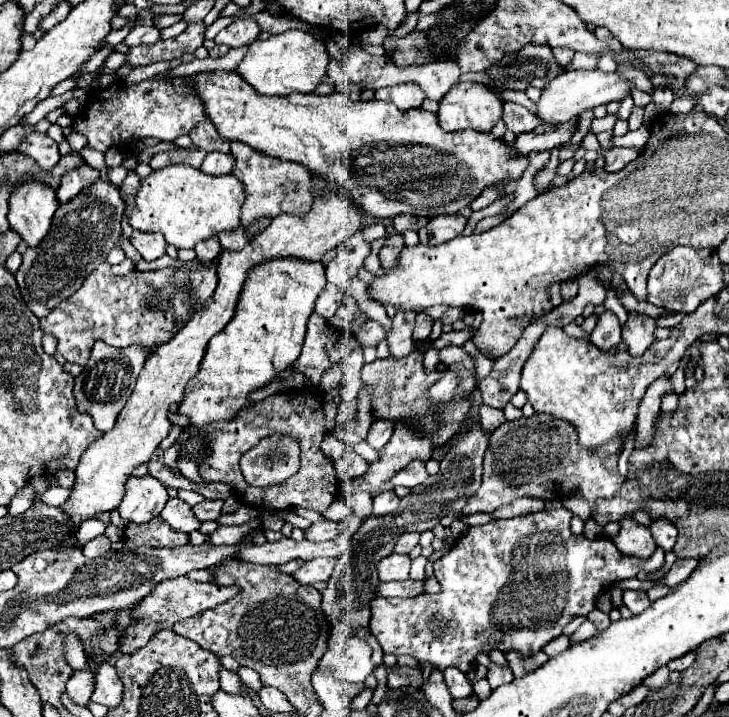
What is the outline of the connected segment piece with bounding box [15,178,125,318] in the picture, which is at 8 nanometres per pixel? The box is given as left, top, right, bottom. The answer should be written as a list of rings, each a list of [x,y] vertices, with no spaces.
[[[101,178],[93,188],[83,190],[77,194],[77,198],[71,198],[57,208],[49,236],[45,236],[39,246],[25,250],[23,264],[15,274],[21,296],[37,318],[45,318],[49,310],[53,310],[61,300],[69,298],[81,286],[91,270],[105,262],[109,250],[115,246],[115,240],[121,236],[123,212],[125,202],[119,188]]]

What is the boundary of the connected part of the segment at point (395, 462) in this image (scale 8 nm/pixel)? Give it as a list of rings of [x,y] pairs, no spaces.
[[[395,426],[393,438],[379,452],[379,458],[369,466],[363,480],[367,480],[371,488],[377,490],[381,484],[389,482],[391,476],[397,474],[397,470],[405,468],[411,460],[427,462],[431,458],[431,452],[433,450],[429,446],[429,440],[419,440],[405,426]]]

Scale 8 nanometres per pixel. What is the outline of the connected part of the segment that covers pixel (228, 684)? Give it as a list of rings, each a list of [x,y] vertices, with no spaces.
[[[225,668],[219,670],[219,682],[221,682],[221,688],[225,688],[227,692],[243,692],[245,694],[239,676],[229,672],[229,670],[225,670]]]

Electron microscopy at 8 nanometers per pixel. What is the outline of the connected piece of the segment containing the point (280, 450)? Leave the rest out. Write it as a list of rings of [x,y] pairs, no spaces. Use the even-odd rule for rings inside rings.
[[[269,436],[243,454],[241,466],[243,476],[251,486],[265,488],[281,484],[299,470],[299,444],[287,436]]]

